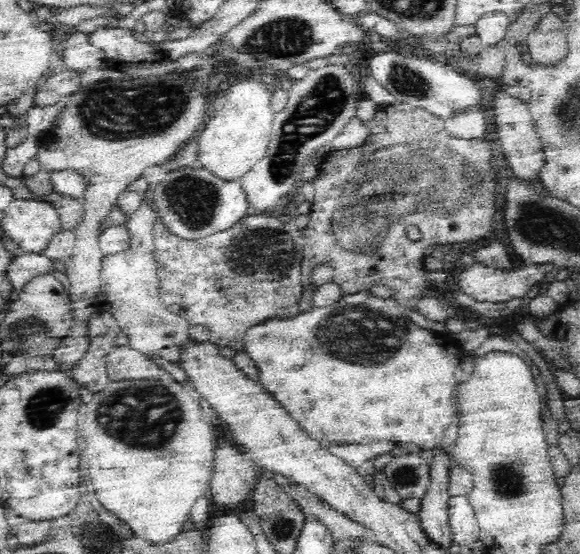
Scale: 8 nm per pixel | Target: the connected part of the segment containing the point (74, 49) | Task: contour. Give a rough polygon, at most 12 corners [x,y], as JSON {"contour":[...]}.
{"contour":[[75,30],[63,44],[65,68],[100,66],[91,33]]}

